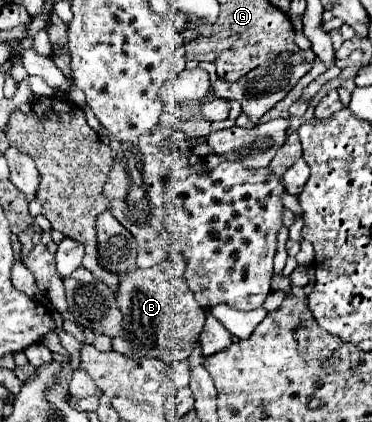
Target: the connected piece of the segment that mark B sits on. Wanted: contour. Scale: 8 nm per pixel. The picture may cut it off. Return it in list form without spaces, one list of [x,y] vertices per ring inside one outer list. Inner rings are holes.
[[[161,263],[149,269],[137,267],[125,273],[119,281],[115,301],[123,313],[123,329],[121,335],[113,337],[111,345],[113,351],[131,359],[157,357],[167,365],[187,359],[193,349],[193,341],[199,339],[199,333],[207,317],[205,309],[197,305],[193,293],[189,293],[189,287],[185,287],[183,279],[171,277]],[[173,331],[175,337],[171,337]]]

